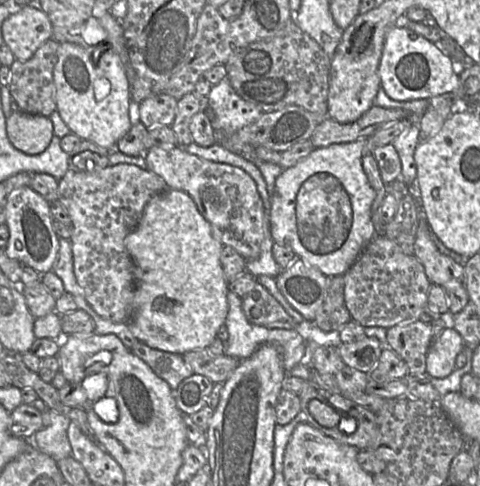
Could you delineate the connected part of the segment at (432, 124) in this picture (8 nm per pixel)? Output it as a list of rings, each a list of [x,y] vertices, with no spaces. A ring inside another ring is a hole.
[[[452,92],[429,99],[429,106],[420,118],[418,144],[426,143],[440,131],[452,114],[451,105],[456,100]]]

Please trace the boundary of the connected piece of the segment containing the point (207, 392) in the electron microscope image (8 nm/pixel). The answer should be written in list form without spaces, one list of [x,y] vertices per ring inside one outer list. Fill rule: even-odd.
[[[192,374],[174,391],[177,407],[183,414],[193,415],[208,406],[214,383],[207,377]]]

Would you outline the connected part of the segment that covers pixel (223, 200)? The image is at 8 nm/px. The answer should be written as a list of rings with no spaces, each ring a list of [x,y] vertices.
[[[152,147],[146,152],[148,170],[160,176],[170,189],[186,192],[212,226],[215,237],[237,251],[246,261],[258,258],[268,231],[269,215],[253,178],[239,167],[192,155],[186,147]]]

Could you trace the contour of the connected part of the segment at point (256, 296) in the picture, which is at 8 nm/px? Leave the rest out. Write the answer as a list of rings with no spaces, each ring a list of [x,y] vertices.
[[[258,281],[242,298],[242,310],[247,320],[266,328],[296,329],[297,323],[281,304]]]

